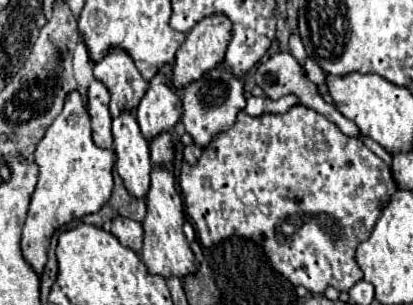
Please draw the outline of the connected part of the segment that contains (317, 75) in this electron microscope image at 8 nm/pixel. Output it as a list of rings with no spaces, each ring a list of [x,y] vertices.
[[[307,57],[307,61],[305,61],[305,75],[307,75],[307,79],[309,79],[311,83],[315,83],[315,85],[323,83],[323,79],[325,79],[323,69],[321,69],[319,65],[315,65],[315,61],[311,61],[309,57]]]

